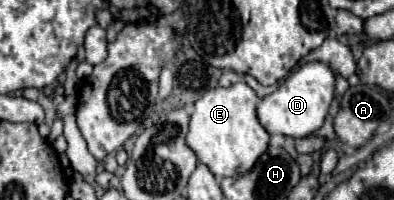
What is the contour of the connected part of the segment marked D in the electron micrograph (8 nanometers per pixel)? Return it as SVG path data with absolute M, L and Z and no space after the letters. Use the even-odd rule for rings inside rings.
M308 62L296 68L276 92L262 98L258 104L258 120L266 128L268 134L284 134L292 138L304 138L314 134L322 124L334 100L334 84L336 72L330 64L324 62Z

